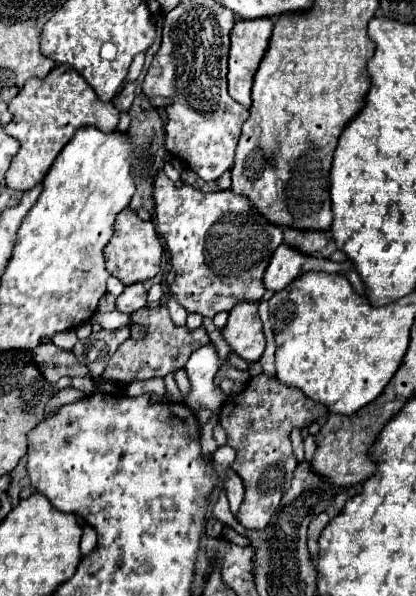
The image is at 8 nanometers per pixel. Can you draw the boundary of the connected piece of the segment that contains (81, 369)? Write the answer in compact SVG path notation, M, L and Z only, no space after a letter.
M44 342L34 350L34 362L44 372L46 380L56 382L62 376L86 376L88 368L76 360L70 350L62 350L52 342Z

